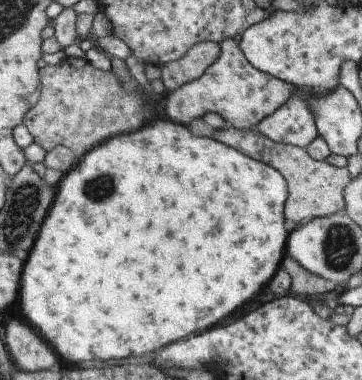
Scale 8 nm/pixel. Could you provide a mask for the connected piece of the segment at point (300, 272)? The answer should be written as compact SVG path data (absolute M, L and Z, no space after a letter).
M291 256L285 258L283 268L292 277L290 291L295 295L325 295L325 293L331 293L331 291L337 288L337 285L333 281L311 273Z

